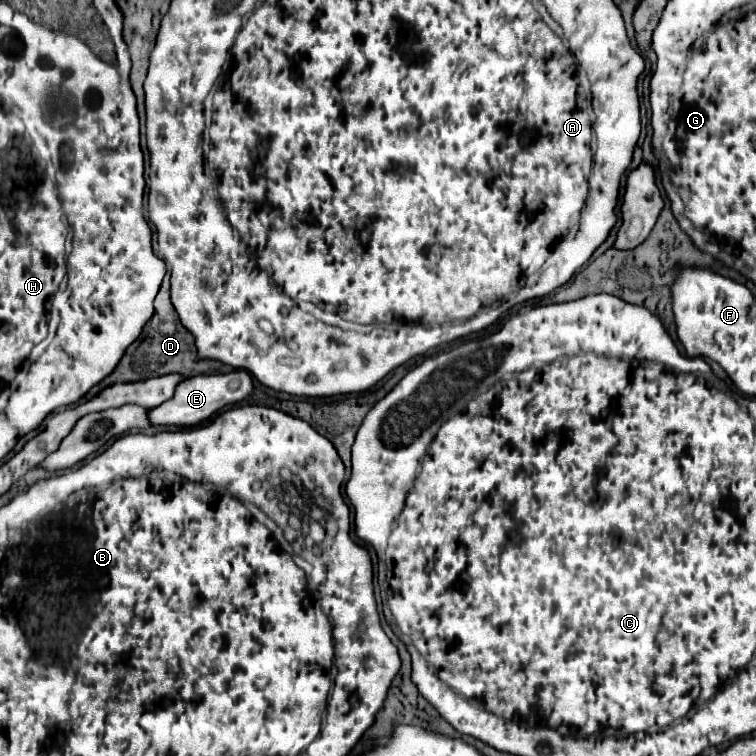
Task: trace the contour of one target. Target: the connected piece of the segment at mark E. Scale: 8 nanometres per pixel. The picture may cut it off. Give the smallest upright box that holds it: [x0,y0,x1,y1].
[150,370,254,426]

